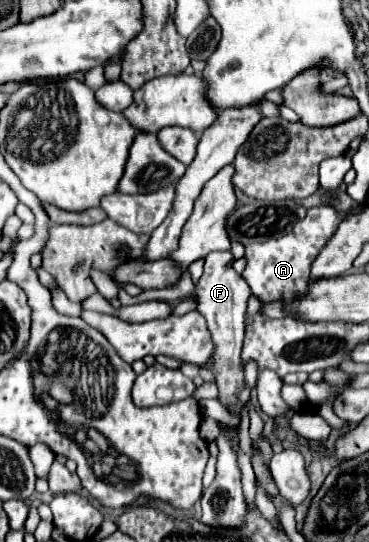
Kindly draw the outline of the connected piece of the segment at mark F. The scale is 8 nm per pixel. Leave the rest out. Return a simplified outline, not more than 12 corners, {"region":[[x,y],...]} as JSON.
{"region":[[212,252],[196,284],[216,344],[220,400],[244,390],[240,350],[250,286],[230,252]]}

